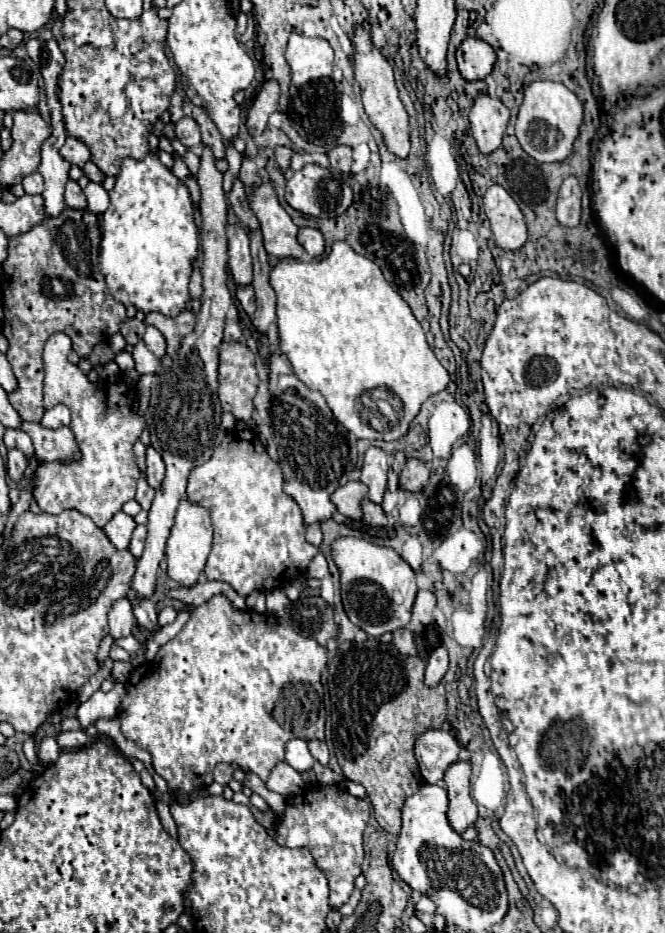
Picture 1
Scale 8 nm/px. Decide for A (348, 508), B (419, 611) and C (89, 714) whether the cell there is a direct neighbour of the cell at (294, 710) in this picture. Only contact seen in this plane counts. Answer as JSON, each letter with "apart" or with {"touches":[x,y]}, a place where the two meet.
{"A":"apart","B":"apart","C":{"touches":[122,699]}}

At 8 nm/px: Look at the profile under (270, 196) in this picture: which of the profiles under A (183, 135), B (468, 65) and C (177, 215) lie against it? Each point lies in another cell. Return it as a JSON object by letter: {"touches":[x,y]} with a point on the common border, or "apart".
{"A":"apart","B":"apart","C":"apart"}

